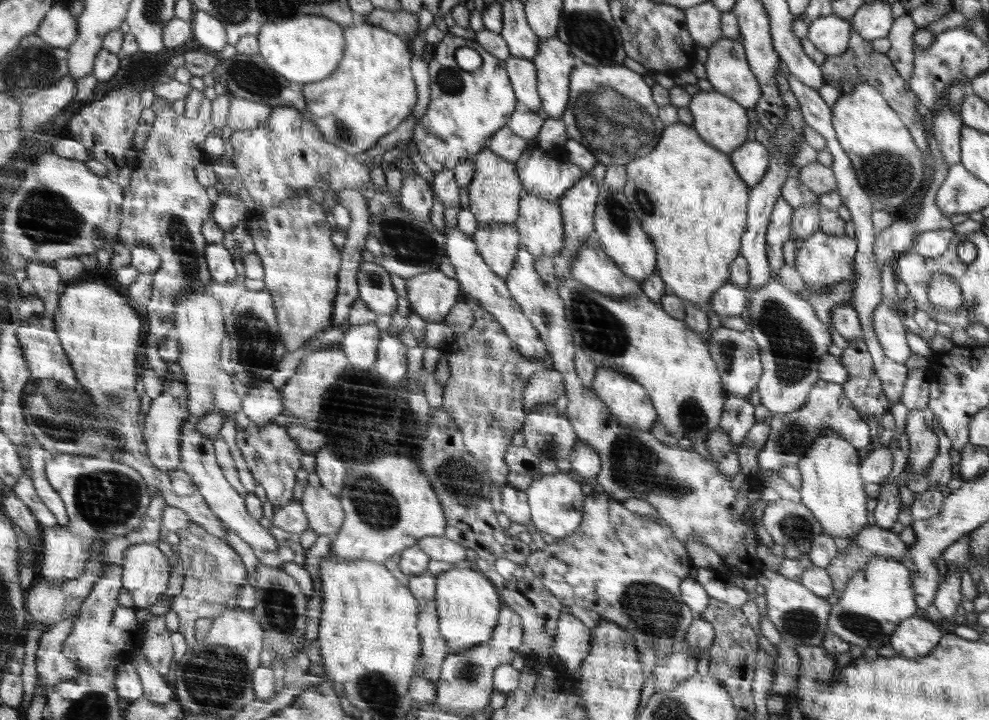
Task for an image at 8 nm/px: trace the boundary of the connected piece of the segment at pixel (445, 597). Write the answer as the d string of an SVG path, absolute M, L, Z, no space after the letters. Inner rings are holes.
M466 566L450 569L436 576L435 599L439 616L439 633L446 639L450 653L461 653L480 643L488 642L496 627L500 610L500 598L493 581L475 567Z

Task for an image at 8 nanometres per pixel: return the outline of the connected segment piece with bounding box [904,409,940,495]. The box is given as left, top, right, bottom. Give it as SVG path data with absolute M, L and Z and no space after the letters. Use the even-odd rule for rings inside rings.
M920 409L908 410L904 432L907 433L910 442L908 464L914 472L907 487L917 495L928 490L928 479L925 474L934 458L938 456L940 437L928 428L924 421L923 410Z

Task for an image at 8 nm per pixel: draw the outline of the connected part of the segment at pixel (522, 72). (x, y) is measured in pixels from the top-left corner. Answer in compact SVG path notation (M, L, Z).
M510 56L505 60L510 64L510 80L514 80L514 88L518 88L517 100L522 102L530 112L536 113L544 102L537 92L537 67L532 59Z

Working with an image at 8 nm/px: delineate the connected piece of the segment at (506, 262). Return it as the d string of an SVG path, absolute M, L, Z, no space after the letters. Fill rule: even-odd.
M515 223L477 228L472 237L485 263L503 278L510 275L522 246Z

